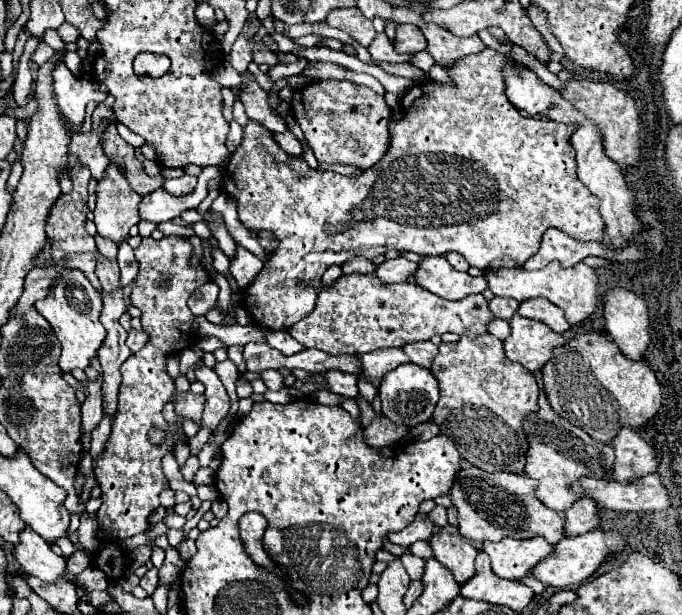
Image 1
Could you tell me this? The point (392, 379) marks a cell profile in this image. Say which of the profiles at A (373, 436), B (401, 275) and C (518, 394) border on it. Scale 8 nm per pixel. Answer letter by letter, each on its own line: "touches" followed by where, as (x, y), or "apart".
A: touches (394, 422)
B: apart
C: touches (438, 391)

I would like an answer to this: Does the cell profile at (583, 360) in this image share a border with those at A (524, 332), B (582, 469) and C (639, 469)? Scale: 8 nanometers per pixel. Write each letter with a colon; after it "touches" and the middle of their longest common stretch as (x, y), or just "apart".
A: touches (552, 352)
B: touches (571, 422)
C: touches (619, 429)

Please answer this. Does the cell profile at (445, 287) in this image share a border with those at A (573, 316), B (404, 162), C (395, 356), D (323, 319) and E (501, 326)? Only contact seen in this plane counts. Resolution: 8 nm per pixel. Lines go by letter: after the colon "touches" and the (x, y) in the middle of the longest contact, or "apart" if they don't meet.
A: touches (485, 281)
B: touches (434, 255)
C: apart
D: touches (442, 296)
E: apart

